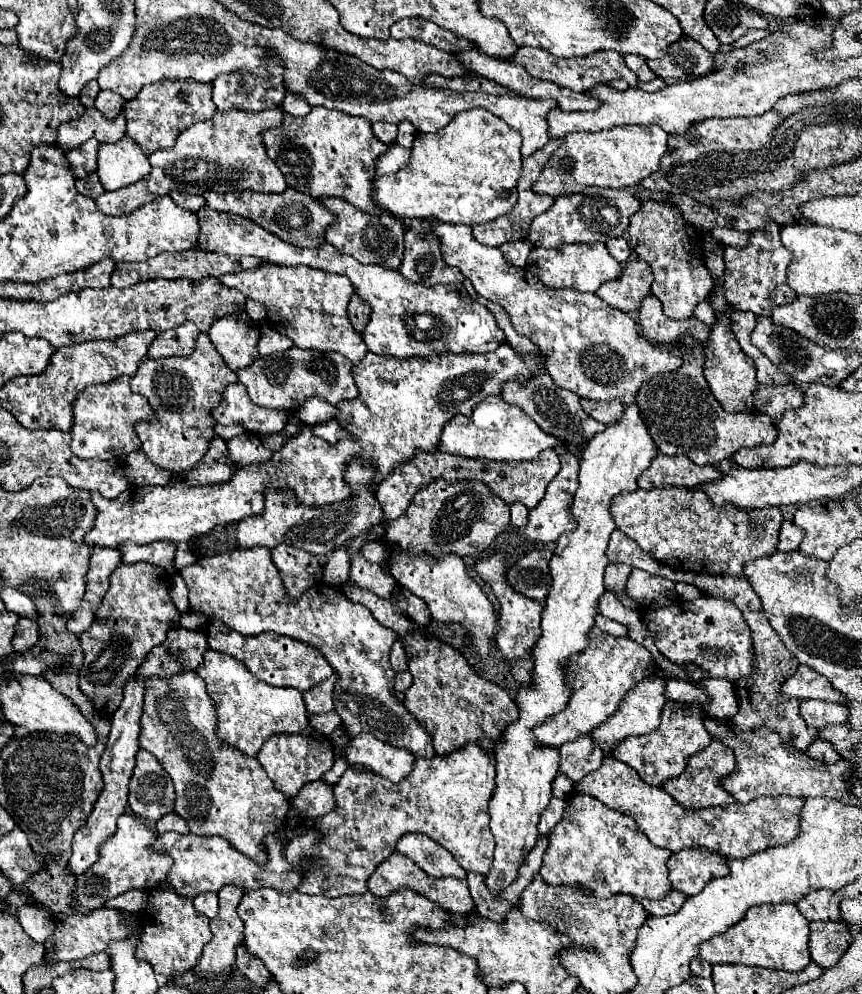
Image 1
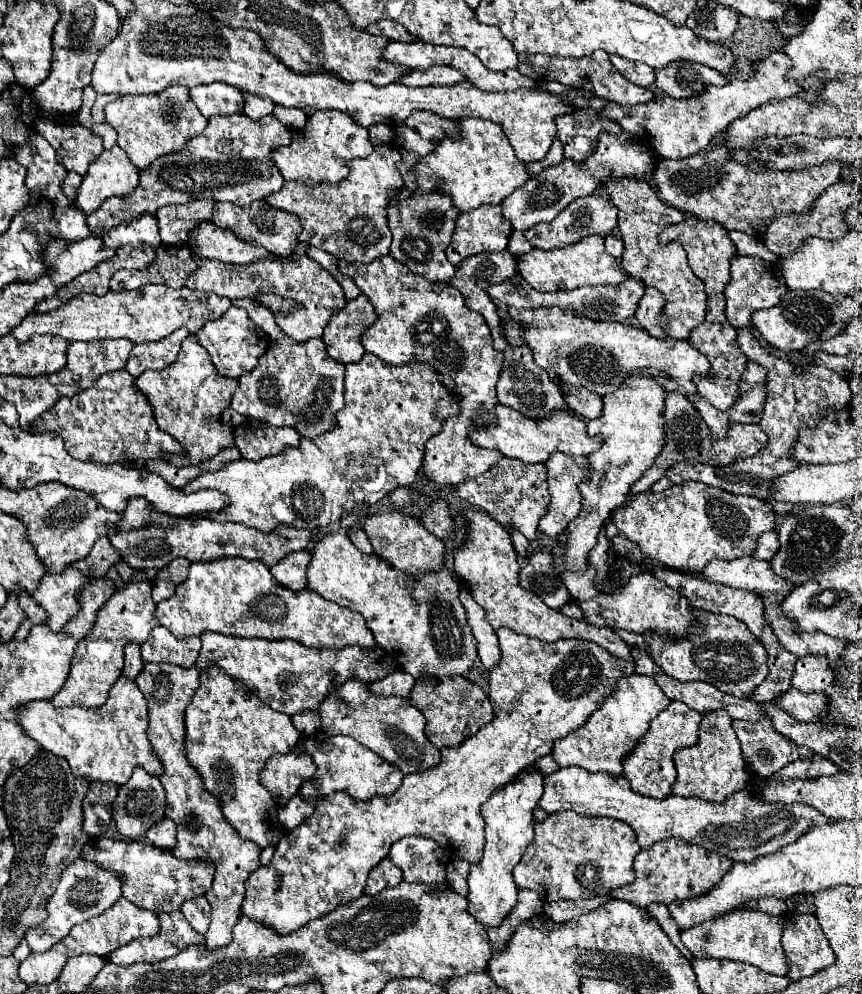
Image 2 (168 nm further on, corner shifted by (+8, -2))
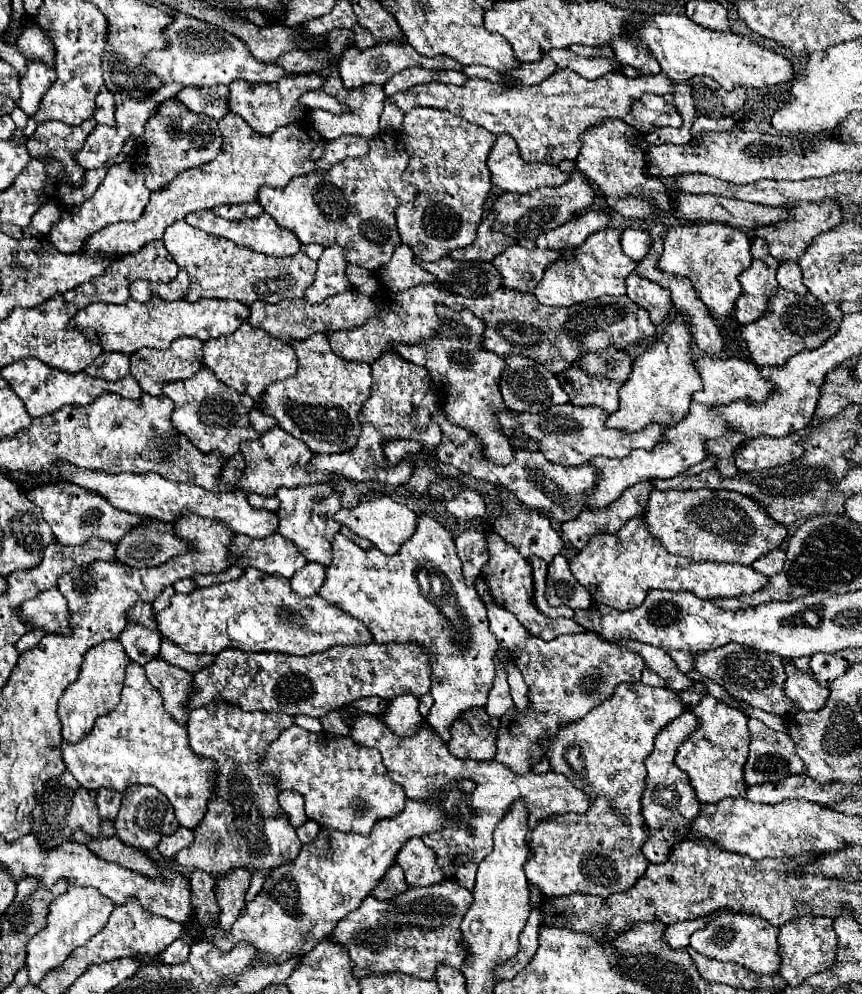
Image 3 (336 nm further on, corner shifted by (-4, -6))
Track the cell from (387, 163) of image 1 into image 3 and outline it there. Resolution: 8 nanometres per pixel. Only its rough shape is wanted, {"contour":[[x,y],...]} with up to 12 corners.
{"contour":[[398,133],[258,203],[302,243],[376,271],[402,243]]}

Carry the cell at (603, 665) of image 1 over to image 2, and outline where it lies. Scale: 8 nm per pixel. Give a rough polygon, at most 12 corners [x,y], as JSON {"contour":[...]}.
{"contour":[[500,627],[494,719],[390,799],[332,793],[246,883],[288,935],[364,895],[394,841],[476,865],[482,803],[634,663]]}

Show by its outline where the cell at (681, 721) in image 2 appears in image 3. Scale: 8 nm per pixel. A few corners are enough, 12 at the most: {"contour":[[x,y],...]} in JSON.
{"contour":[[684,709],[646,759],[642,853],[662,863],[680,843],[700,801],[674,763],[700,727]]}

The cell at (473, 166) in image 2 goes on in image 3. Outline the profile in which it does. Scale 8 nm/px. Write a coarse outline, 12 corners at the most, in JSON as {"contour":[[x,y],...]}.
{"contour":[[502,133],[488,157],[492,185],[530,193],[568,179],[548,163],[526,163]]}

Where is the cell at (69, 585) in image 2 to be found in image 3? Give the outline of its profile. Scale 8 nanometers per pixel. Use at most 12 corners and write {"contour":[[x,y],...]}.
{"contour":[[54,587],[24,601],[22,619],[46,633],[68,633],[70,613]]}

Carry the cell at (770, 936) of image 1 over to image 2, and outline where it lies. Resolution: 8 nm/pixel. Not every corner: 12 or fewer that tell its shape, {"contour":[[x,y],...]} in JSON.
{"contour":[[728,911],[682,933],[698,959],[786,975],[782,917]]}

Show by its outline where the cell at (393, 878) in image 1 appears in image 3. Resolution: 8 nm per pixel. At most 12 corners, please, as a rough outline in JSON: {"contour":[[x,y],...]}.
{"contour":[[392,865],[372,897],[386,901],[408,889],[400,865]]}

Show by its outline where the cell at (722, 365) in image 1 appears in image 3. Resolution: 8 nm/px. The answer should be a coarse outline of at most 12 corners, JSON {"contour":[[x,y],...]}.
{"contour":[[724,223],[670,227],[658,267],[684,275],[728,323],[752,263],[750,237]]}

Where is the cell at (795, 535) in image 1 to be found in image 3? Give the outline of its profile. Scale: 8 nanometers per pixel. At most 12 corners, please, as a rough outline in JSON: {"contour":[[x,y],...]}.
{"contour":[[784,549],[768,551],[752,563],[758,573],[772,577],[782,571]]}

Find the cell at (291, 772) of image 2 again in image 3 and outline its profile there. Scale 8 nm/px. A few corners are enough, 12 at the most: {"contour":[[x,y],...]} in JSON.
{"contour":[[280,791],[278,801],[292,827],[308,821],[304,797],[298,791]]}

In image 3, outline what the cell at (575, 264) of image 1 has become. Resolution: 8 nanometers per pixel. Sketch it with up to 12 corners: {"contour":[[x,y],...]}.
{"contour":[[620,229],[592,233],[556,259],[534,295],[570,307],[626,295],[636,263]]}

